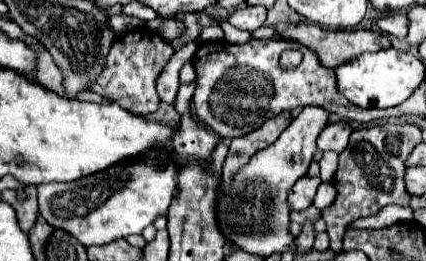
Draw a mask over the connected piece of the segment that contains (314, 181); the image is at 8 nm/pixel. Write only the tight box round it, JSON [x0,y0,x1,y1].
[288,176,322,210]

